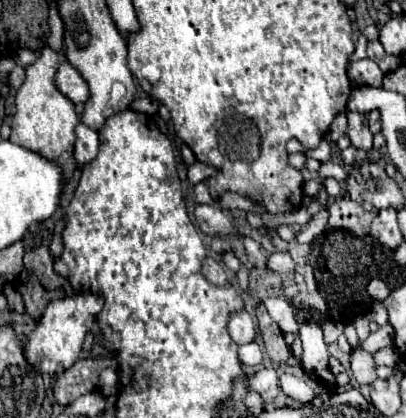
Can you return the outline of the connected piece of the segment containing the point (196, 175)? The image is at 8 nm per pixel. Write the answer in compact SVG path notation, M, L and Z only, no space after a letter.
M196 161L196 163L192 163L192 165L188 167L188 181L190 181L192 185L208 179L210 175L214 175L214 169L208 167L208 165L204 165L204 163L198 163L198 161Z

